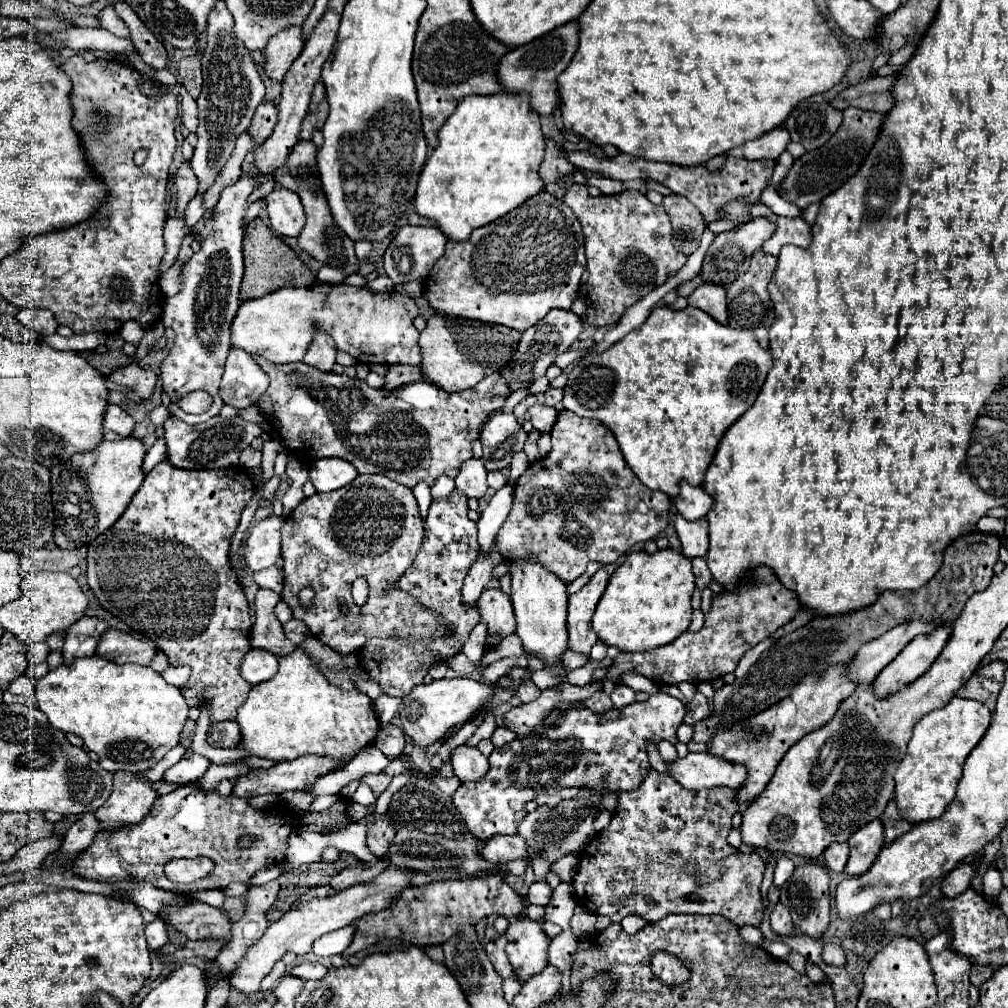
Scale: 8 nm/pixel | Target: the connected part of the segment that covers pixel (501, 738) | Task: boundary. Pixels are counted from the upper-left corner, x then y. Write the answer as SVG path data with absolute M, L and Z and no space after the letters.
M498 727L496 731L494 731L494 735L492 735L492 745L498 749L498 747L504 747L504 745L508 745L510 741L514 741L516 739L516 735L510 731L510 729L504 729L504 727Z

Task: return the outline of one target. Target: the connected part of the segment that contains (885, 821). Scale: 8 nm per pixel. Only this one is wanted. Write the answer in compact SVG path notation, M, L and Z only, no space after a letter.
M894 799L888 801L888 805L886 805L880 821L882 821L882 825L884 825L884 843L886 843L886 845L892 843L896 837L904 835L904 833L912 827L908 821L902 821L902 819L898 817L896 801L894 801Z

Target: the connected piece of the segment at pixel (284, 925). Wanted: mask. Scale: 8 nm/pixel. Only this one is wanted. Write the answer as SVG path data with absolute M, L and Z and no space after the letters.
M390 865L388 869L384 869L376 879L372 879L370 883L358 883L350 889L338 891L332 897L326 899L312 899L306 903L298 903L294 905L282 919L278 919L276 923L272 923L266 933L262 935L262 939L258 943L254 943L246 957L240 961L238 969L232 973L230 977L230 985L242 993L254 993L260 989L262 979L270 973L270 969L274 967L274 963L284 955L284 951L292 951L296 955L306 955L310 953L310 947L314 943L314 939L318 939L324 933L342 929L346 925L350 925L354 919L360 919L362 915L370 913L370 911L380 911L386 909L386 905L392 903L392 899L404 889L408 887L408 869L398 869L394 865Z

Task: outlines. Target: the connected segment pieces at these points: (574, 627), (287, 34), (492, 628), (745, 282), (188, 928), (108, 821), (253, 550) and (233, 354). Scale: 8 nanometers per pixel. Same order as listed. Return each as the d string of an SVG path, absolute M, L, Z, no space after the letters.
M602 565L590 581L574 595L568 597L568 635L570 635L570 649L578 653L590 653L592 645L598 641L592 629L592 615L594 609L606 589L608 573Z
M300 27L280 31L268 41L266 49L262 49L262 55L264 55L262 71L272 81L282 81L292 61L300 55L302 49L304 49L304 37Z
M484 589L476 605L480 621L486 623L490 637L504 639L516 631L512 601L500 589Z
M756 251L752 255L752 263L744 275L740 275L730 287L728 287L728 325L736 329L748 329L754 333L754 337L760 341L762 349L768 349L768 331L774 321L774 307L768 297L768 281L772 279L772 273L776 269L776 259Z
M192 901L182 907L166 907L162 917L192 941L214 939L226 945L232 939L230 915L224 909L206 905L202 901Z
M114 773L114 791L108 801L94 813L102 821L102 829L138 823L158 799L154 781L146 775Z
M268 515L258 521L250 537L246 539L244 559L248 569L268 569L276 563L280 555L280 527L284 525L282 515Z
M230 349L226 369L220 381L220 397L226 405L242 411L268 389L268 377L258 363L242 349Z

